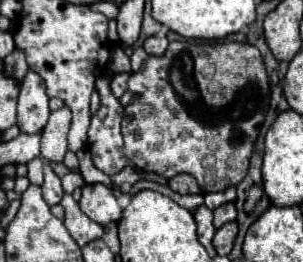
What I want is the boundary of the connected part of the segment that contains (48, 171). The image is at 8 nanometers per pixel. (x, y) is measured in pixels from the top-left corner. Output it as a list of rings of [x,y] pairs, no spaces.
[[[49,162],[44,164],[44,184],[42,184],[42,194],[44,194],[44,200],[54,206],[54,204],[60,204],[64,192],[62,192],[62,186],[60,186],[60,178],[52,172],[52,168]]]

